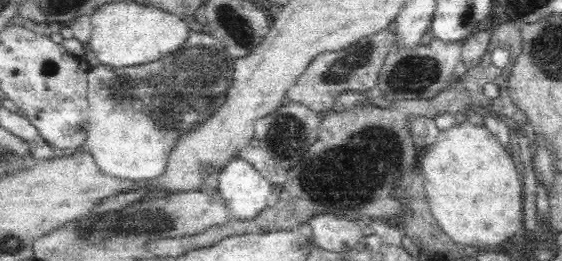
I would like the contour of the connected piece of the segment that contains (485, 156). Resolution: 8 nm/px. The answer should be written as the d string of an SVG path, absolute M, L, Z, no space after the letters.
M470 119L441 130L439 137L419 156L418 166L425 174L425 190L433 216L441 228L457 242L466 245L494 245L511 237L518 230L518 219L522 216L521 194L523 186L515 172L515 162L509 146L484 124L474 124Z

